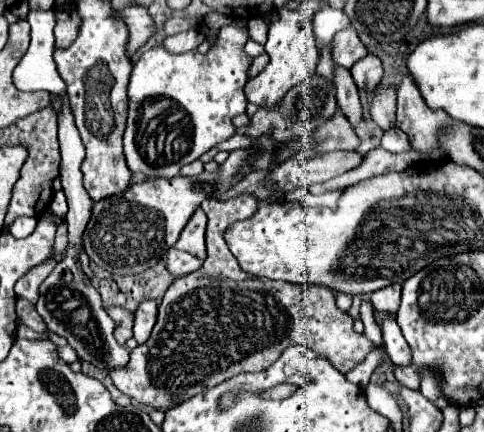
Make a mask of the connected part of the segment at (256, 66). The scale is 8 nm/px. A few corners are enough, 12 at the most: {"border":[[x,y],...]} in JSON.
{"border":[[266,53],[253,58],[248,69],[249,78],[256,77],[266,67]]}

